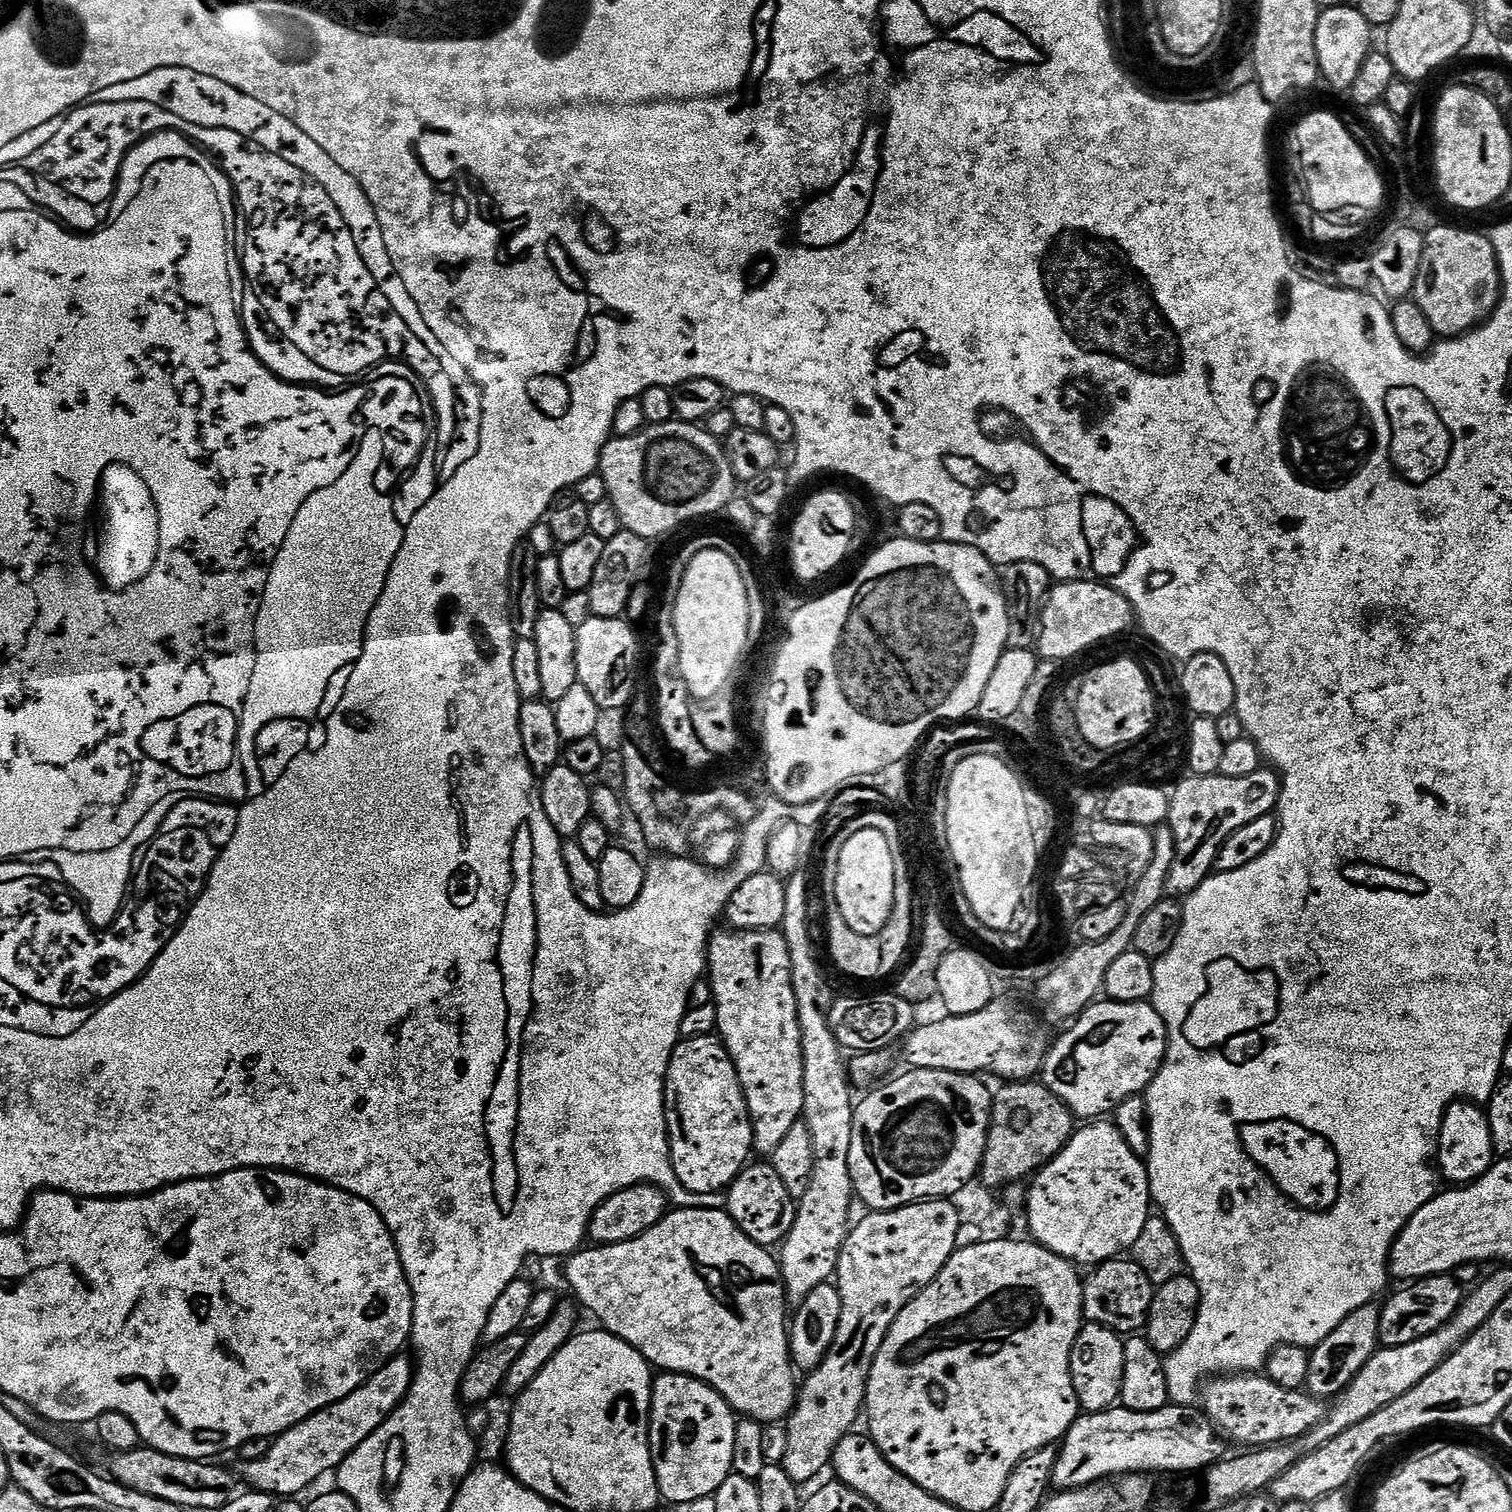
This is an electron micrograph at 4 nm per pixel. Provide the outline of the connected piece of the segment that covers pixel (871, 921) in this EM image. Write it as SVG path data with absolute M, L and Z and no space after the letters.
M858 830L836 857L837 900L846 926L859 936L879 936L894 906L894 854L882 830Z

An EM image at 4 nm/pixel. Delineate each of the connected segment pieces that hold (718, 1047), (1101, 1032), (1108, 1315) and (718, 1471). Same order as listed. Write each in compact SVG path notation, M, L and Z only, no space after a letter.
M719 1035L696 1036L693 1040L681 1039L668 1063L664 1079L664 1109L668 1119L668 1141L672 1144L672 1172L682 1182L685 1193L697 1192L708 1196L711 1192L723 1193L728 1185L749 1163L753 1155L752 1118L736 1073L736 1063L724 1048Z
M1107 998L1093 1002L1075 1017L1072 1029L1053 1043L1044 1058L1042 1083L1072 1111L1073 1117L1092 1122L1115 1113L1116 1107L1126 1098L1139 1096L1147 1089L1156 1076L1156 1071L1164 1065L1164 1055L1168 1053L1168 1031L1158 1014L1156 1005L1138 1002L1118 1002Z
M1131 1258L1105 1260L1095 1265L1083 1281L1084 1320L1111 1328L1121 1334L1136 1334L1147 1325L1148 1311L1152 1305L1154 1286L1146 1278L1146 1270Z
M665 1372L652 1381L652 1410L648 1417L648 1441L652 1447L654 1470L660 1495L672 1504L692 1504L695 1500L715 1497L718 1486L733 1475L734 1430L738 1416L732 1407L713 1390L693 1376Z

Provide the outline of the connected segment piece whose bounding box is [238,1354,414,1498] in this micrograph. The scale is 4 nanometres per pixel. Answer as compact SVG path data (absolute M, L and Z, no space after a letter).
M404 1354L393 1356L365 1384L358 1386L358 1390L281 1432L271 1441L264 1457L239 1465L243 1483L245 1480L249 1489L269 1492L274 1498L296 1498L327 1472L328 1475L335 1473L343 1460L358 1450L404 1400L414 1375L413 1361L409 1357L408 1360Z

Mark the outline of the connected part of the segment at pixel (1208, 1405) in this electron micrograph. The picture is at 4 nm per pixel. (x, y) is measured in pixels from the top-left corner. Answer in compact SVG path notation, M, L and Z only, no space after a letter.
M1220 1374L1202 1388L1202 1411L1229 1441L1249 1449L1267 1448L1304 1437L1324 1417L1326 1404L1307 1390L1278 1386L1266 1374Z

